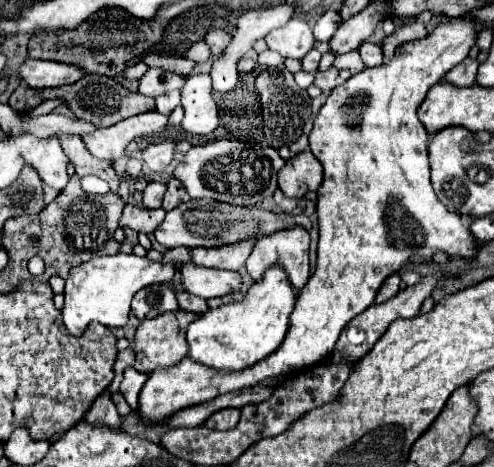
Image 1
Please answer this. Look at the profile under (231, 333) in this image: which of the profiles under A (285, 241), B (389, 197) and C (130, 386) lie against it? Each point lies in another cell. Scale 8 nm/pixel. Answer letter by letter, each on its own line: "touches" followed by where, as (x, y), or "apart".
A: touches (282, 270)
B: touches (254, 363)
C: apart

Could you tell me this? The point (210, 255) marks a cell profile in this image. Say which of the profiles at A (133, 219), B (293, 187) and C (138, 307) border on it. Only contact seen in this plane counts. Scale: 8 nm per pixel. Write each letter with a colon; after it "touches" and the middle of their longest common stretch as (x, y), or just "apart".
A: apart
B: apart
C: apart

